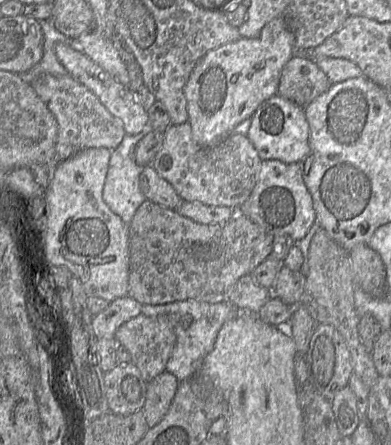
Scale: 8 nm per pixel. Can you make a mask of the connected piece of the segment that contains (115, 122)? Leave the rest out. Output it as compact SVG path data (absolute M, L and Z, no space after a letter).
M69 74L64 76L41 75L30 85L53 114L58 125L58 136L53 149L53 162L20 167L21 169L29 169L34 180L41 186L48 187L51 174L59 163L89 148L104 147L114 150L126 135L122 121L114 117L91 90Z

